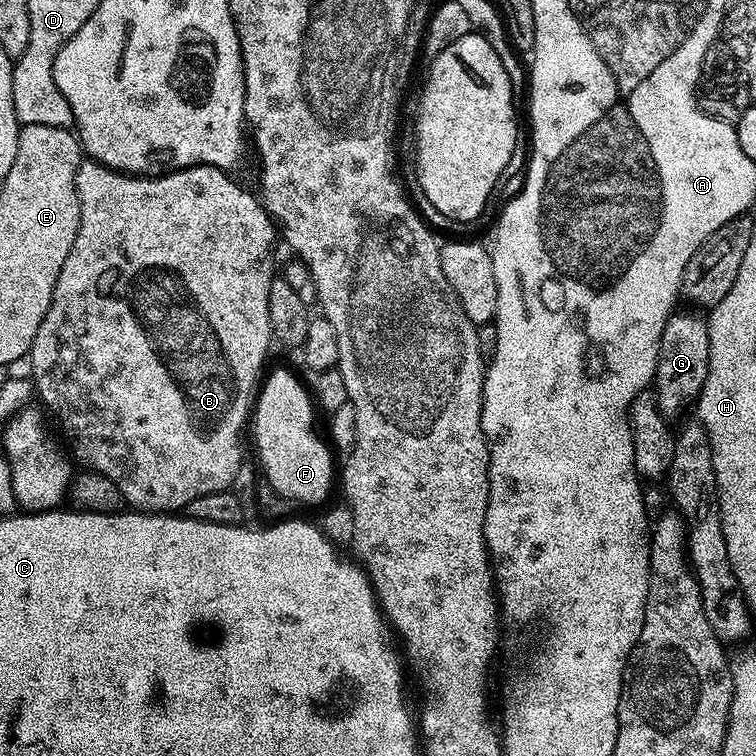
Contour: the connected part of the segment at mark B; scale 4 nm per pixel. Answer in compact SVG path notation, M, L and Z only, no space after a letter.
M91 158L81 159L76 175L76 193L80 203L80 225L78 234L74 238L74 246L70 254L66 254L66 262L62 262L62 270L56 279L54 294L50 302L50 310L46 310L46 318L42 318L42 326L38 326L38 334L34 334L34 342L30 353L32 360L32 373L30 379L34 385L35 395L40 396L39 403L43 405L49 413L60 419L60 424L64 427L64 436L68 439L68 444L72 447L70 456L77 465L85 469L102 474L122 490L125 505L142 512L155 512L157 514L176 514L187 509L194 498L202 498L202 494L214 494L215 492L227 492L233 487L236 475L240 472L240 431L245 431L250 420L250 409L254 404L254 397L258 392L258 385L262 380L262 373L265 371L264 359L268 356L268 343L273 343L274 333L270 326L270 282L274 278L272 272L272 239L277 239L278 229L268 211L264 208L259 199L256 200L244 188L239 188L231 180L229 173L222 168L216 168L212 164L196 164L192 168L183 168L177 172L165 172L162 176L133 176L126 172L115 172L105 164L99 164L97 160Z

